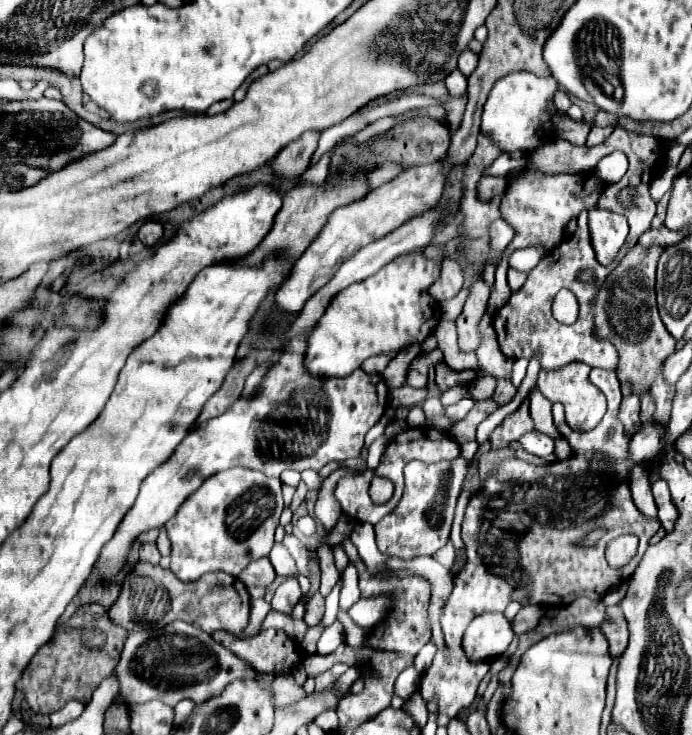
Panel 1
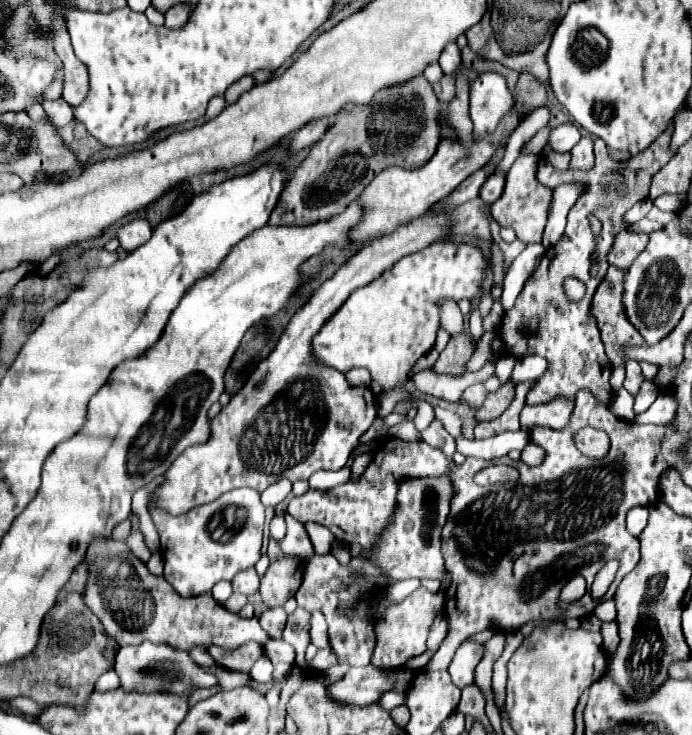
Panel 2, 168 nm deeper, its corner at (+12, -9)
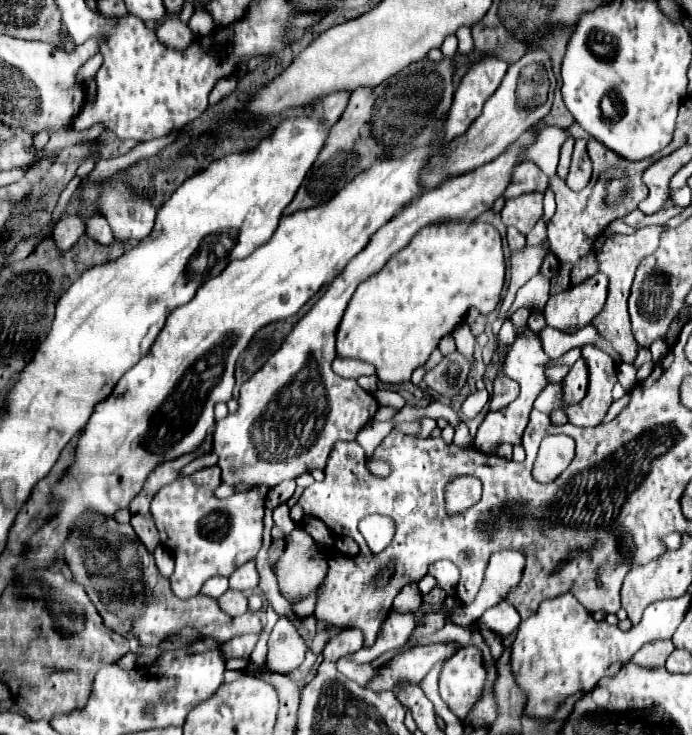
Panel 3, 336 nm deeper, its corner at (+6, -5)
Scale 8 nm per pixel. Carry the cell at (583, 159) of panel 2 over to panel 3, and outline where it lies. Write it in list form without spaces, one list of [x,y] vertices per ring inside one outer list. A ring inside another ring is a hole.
[[[576,139],[572,163],[570,163],[570,173],[566,177],[566,185],[572,191],[582,191],[590,183],[590,175],[592,175],[592,163],[590,163],[590,157],[586,155],[586,141]]]

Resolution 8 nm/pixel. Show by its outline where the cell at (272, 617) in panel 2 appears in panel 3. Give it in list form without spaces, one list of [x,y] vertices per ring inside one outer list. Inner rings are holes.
[[[280,617],[268,639],[266,669],[280,675],[290,675],[306,655],[306,645],[298,639],[298,631],[288,617]]]

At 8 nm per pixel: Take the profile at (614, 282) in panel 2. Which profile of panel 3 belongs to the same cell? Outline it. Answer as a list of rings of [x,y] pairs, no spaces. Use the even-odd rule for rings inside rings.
[[[596,273],[582,283],[552,295],[544,307],[544,317],[548,327],[578,331],[590,323],[606,301],[606,277]]]

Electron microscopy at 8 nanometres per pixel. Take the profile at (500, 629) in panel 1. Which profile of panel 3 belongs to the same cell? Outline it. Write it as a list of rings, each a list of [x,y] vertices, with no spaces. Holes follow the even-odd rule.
[[[462,647],[452,655],[438,677],[438,693],[458,719],[466,719],[480,701],[486,683],[486,667],[478,647]]]

